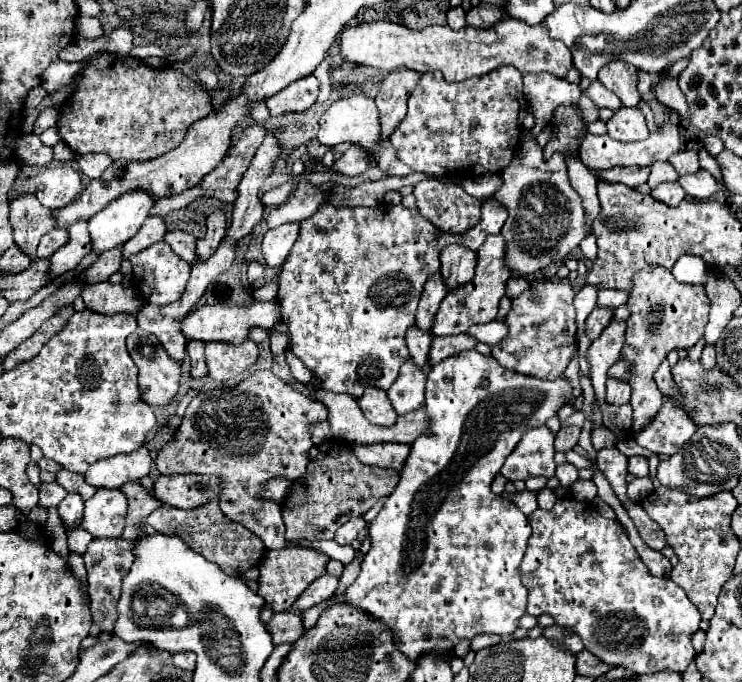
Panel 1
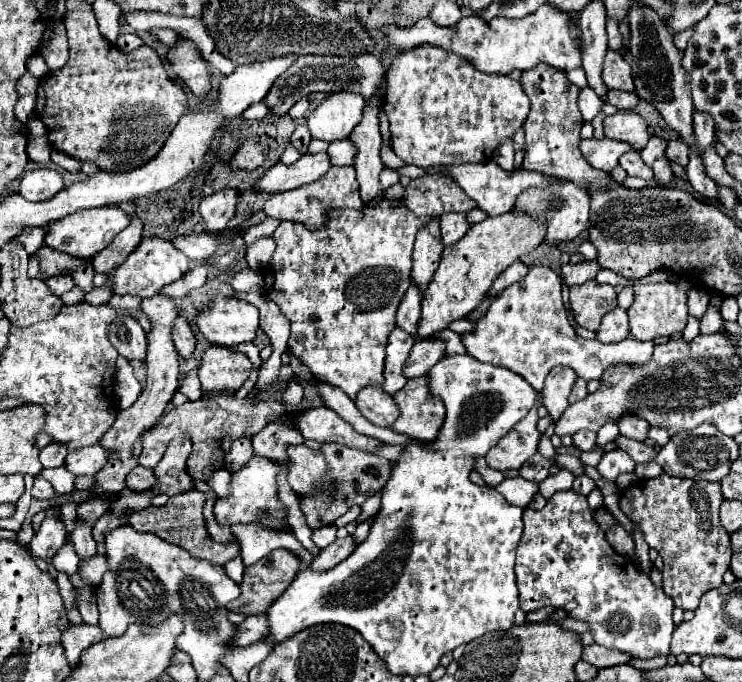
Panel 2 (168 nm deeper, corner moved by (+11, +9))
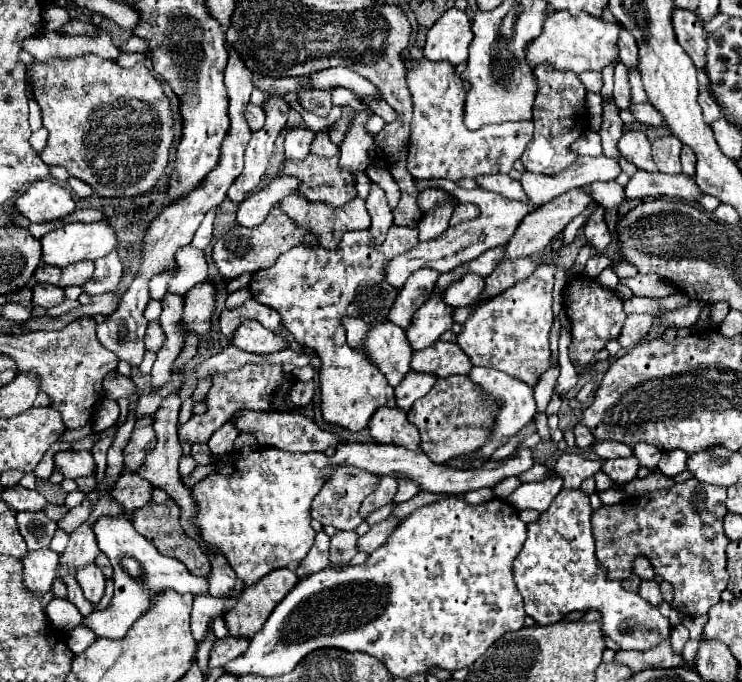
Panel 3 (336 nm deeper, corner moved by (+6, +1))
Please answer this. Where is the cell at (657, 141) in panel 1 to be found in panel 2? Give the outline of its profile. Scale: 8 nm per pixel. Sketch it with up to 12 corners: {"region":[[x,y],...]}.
{"region":[[580,139],[580,151],[594,169],[610,173],[626,141]]}

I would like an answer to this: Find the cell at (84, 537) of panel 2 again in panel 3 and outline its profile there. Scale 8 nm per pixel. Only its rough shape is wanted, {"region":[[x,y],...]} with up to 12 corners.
{"region":[[97,565],[77,571],[85,599],[97,605],[105,593],[105,579]]}

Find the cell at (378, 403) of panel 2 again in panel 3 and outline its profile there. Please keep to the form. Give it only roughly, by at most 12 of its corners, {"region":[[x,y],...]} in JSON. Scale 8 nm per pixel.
{"region":[[381,407],[369,433],[385,445],[419,449],[417,427],[401,409]]}

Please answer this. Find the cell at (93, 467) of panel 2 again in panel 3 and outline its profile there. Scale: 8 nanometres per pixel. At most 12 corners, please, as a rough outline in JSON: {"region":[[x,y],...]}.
{"region":[[57,451],[55,471],[65,479],[91,475],[89,451]]}

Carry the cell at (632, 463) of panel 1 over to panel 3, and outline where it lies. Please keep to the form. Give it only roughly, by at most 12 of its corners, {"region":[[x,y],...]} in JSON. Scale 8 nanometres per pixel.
{"region":[[637,457],[609,459],[601,471],[615,483],[629,483],[639,471]]}

